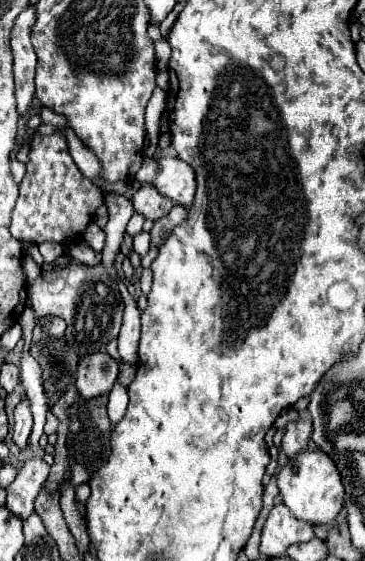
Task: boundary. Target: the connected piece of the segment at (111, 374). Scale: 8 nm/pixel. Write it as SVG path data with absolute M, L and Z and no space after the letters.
M88 353L82 357L74 371L76 389L84 399L110 393L118 377L118 363L108 353Z

